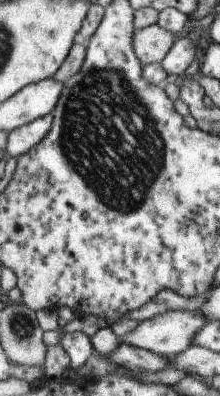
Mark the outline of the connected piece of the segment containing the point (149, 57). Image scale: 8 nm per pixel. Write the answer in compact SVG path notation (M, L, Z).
M154 25L136 29L134 34L134 51L143 66L162 63L177 39L171 31Z

